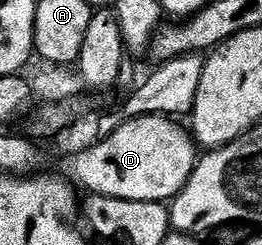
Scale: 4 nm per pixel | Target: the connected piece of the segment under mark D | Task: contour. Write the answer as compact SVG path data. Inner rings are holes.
M161 113L127 117L119 122L110 134L107 132L94 146L79 153L69 154L67 161L70 162L66 165L67 171L65 170L69 180L75 186L83 185L90 193L108 195L116 199L169 202L170 198L180 191L180 187L184 187L188 175L196 164L196 142L188 132L187 126L177 125L179 122L175 118L164 117Z

